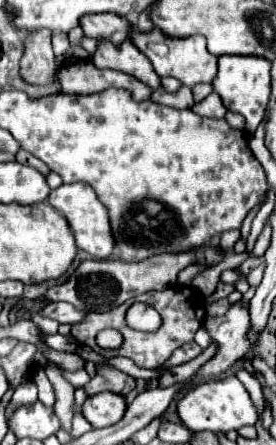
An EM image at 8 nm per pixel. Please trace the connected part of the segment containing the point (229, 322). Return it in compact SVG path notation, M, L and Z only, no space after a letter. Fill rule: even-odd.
M241 300L231 304L227 314L223 314L219 318L207 318L203 326L211 334L211 340L215 340L219 344L219 350L213 356L213 360L209 360L205 366L201 366L197 376L213 378L213 376L225 372L227 368L235 366L237 360L247 356L247 352L251 350L251 344L247 338L249 308L245 308Z

